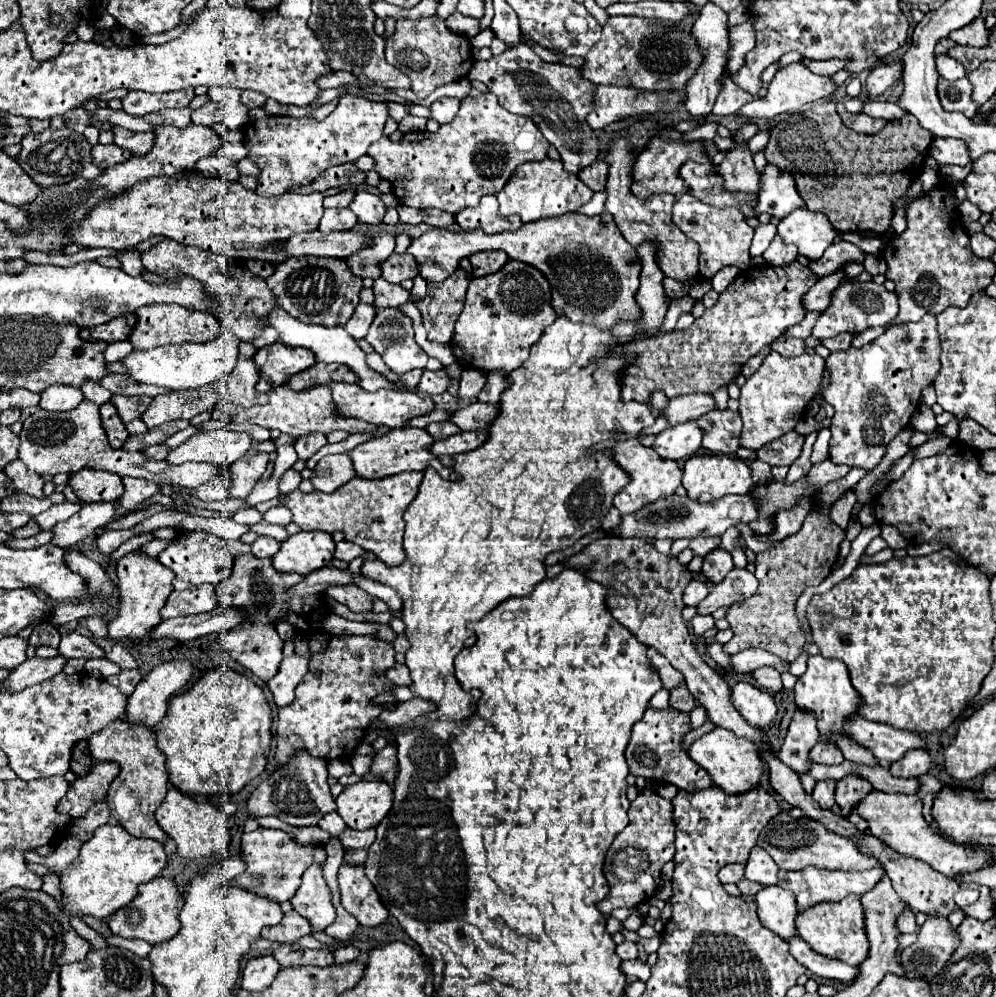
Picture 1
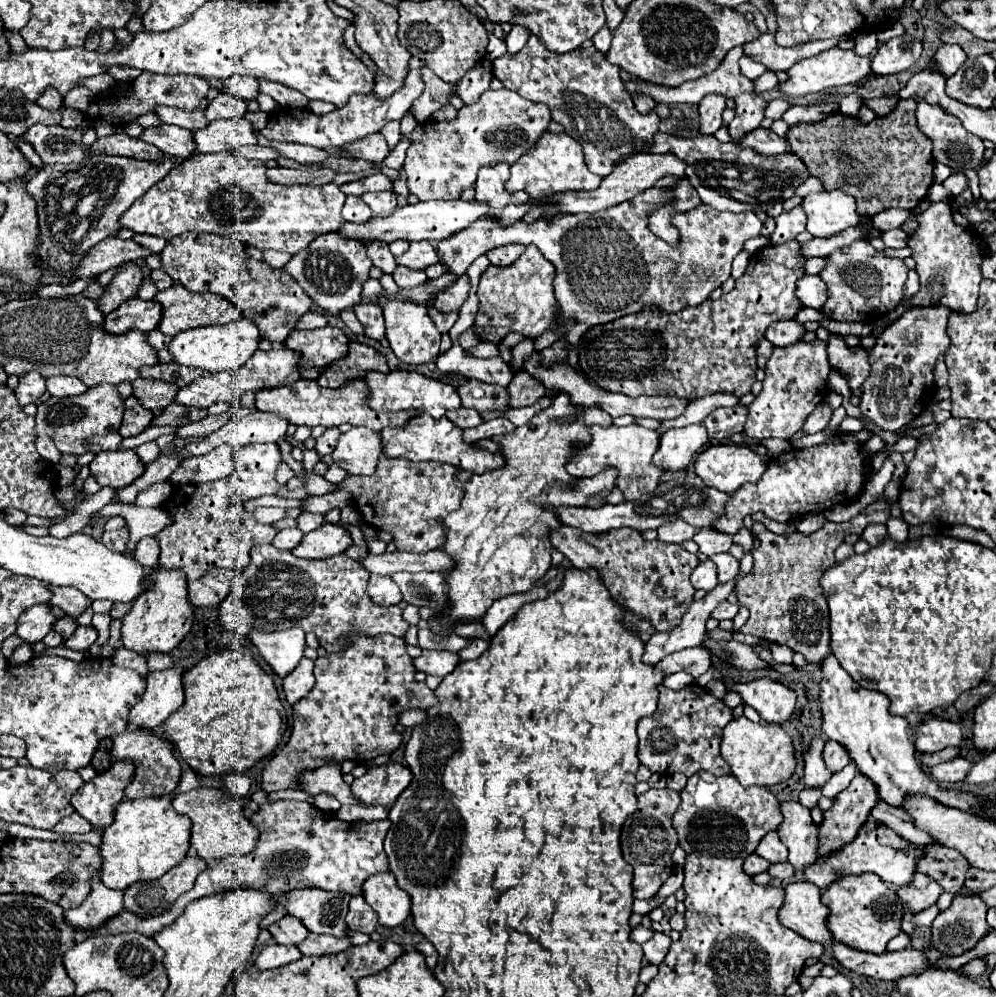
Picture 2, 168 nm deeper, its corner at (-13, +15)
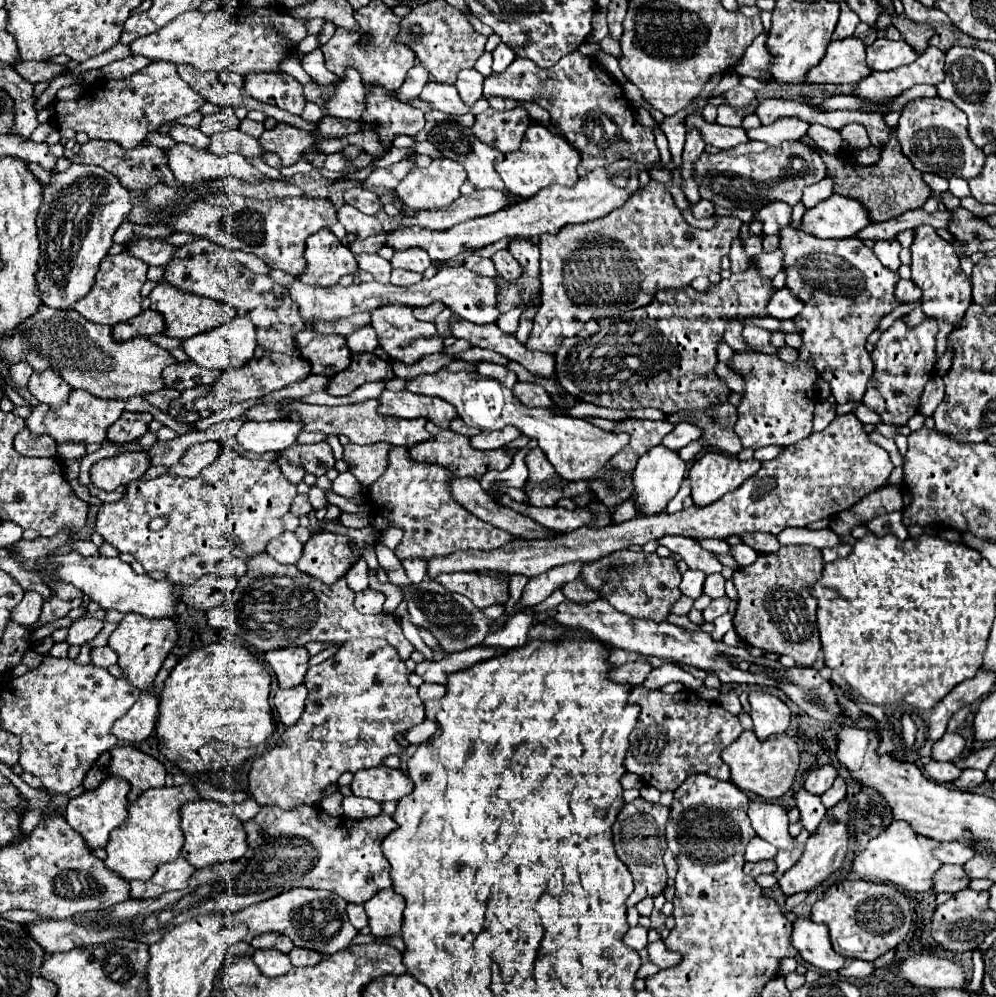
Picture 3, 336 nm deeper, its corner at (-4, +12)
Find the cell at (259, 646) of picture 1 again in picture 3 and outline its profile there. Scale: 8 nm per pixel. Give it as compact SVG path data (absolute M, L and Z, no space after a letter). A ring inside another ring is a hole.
M305 646L297 648L275 648L263 654L265 662L273 668L277 682L281 688L293 688L303 682L303 676L307 672L307 662L309 662L309 652Z

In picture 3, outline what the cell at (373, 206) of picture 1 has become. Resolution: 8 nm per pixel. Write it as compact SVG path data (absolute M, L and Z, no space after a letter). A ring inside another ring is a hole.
M351 188L351 190L347 190L345 192L345 202L353 204L363 214L377 214L381 210L379 196L369 192L369 190L365 190L365 188Z

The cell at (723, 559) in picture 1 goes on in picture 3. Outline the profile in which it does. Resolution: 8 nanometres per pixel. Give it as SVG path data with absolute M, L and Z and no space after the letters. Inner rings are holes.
M709 574L703 584L703 592L711 598L725 596L725 578L721 574Z

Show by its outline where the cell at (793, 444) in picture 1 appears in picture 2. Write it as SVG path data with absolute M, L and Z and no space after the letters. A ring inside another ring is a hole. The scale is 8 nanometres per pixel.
M820 403L820 405L810 413L810 417L806 419L804 431L806 431L806 433L818 433L818 431L826 429L828 423L830 423L832 413L834 413L834 409L832 409L828 403Z

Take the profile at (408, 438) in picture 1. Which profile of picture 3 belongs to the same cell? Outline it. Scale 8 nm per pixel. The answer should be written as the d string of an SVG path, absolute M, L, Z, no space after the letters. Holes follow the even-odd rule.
M439 430L431 440L425 440L421 444L415 444L413 448L409 448L409 456L411 460L417 462L429 462L429 464L441 464L445 468L449 468L455 476L483 476L489 470L505 470L511 464L515 450L511 448L499 448L499 450L475 450L469 444L469 438L451 430Z

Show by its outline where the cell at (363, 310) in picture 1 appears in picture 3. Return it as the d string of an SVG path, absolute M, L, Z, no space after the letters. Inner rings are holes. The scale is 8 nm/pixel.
M371 324L355 330L351 336L347 336L347 344L351 352L361 354L361 352L373 352L377 348L377 334Z

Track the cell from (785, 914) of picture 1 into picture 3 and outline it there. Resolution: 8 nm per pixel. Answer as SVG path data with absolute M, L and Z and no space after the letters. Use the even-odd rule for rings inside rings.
M797 916L793 920L791 944L799 950L801 958L819 970L841 970L845 966L845 958L831 948L829 932L823 924L811 922L809 918Z

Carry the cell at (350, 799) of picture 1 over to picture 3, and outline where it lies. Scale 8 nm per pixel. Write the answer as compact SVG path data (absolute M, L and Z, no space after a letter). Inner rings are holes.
M375 766L359 770L351 782L351 792L355 796L365 796L377 802L401 800L413 790L413 782L401 770L387 766Z

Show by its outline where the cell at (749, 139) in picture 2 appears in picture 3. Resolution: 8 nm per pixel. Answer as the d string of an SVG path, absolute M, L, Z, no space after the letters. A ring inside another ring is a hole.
M697 110L695 114L691 114L687 118L687 128L699 128L701 136L707 144L719 148L719 150L727 150L727 148L735 148L739 144L747 144L749 136L743 128L731 128L731 126L721 126L721 124L709 124L701 118L701 112Z

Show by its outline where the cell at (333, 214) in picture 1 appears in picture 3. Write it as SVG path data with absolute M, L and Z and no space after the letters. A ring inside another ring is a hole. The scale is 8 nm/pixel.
M343 204L337 216L339 216L339 222L345 226L345 230L357 238L369 238L383 230L375 216L367 216L357 208L353 208L351 204Z

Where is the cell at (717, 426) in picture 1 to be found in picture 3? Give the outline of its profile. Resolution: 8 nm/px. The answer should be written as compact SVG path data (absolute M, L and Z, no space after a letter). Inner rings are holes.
M683 420L681 424L675 426L675 430L671 434L667 434L663 438L661 444L667 446L667 448L671 448L671 450L681 450L683 446L687 446L691 440L695 440L699 436L701 436L701 430L695 424L689 424L689 422Z

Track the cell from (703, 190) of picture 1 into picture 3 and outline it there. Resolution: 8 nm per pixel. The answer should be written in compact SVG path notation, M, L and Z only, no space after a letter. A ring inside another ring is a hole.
M747 142L737 148L719 150L715 154L703 152L701 160L693 166L701 198L711 200L725 210L753 210L763 208L773 200L783 200L795 206L801 200L801 190L825 178L825 164L821 156L797 142L783 142L781 146L769 146L765 142Z

